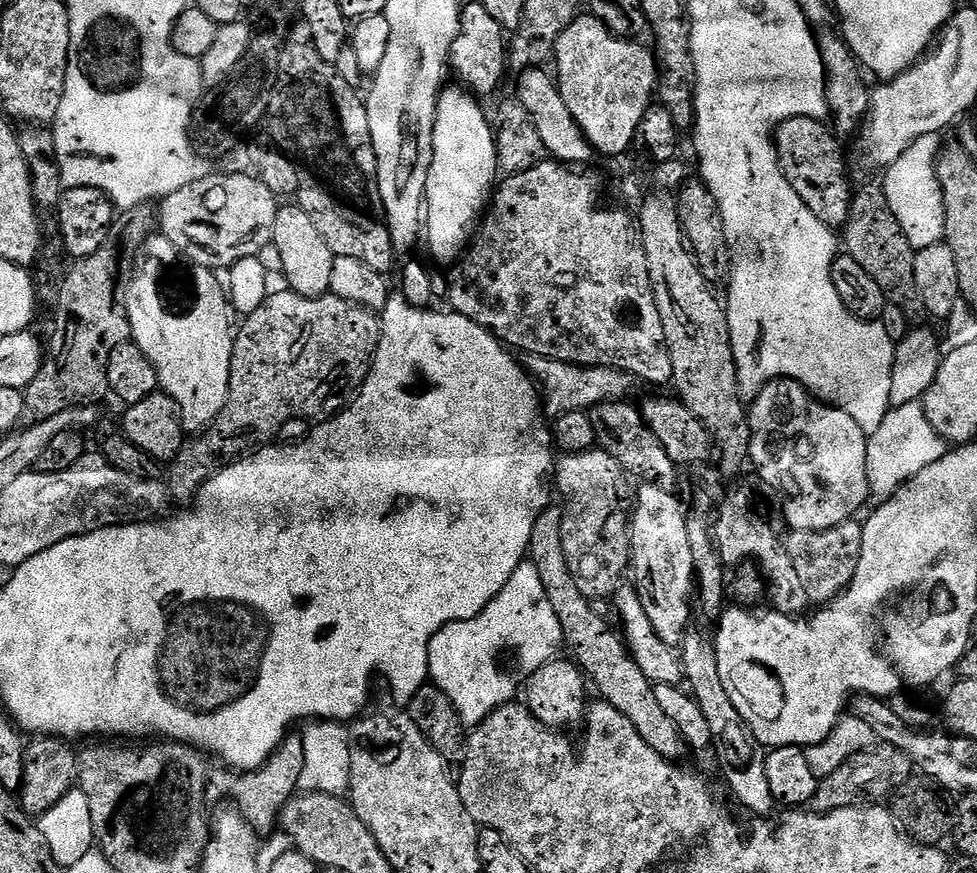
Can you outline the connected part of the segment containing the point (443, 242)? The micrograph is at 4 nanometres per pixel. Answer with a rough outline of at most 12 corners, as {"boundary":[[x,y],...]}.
{"boundary":[[445,87],[424,191],[428,248],[455,265],[498,177],[481,101]]}

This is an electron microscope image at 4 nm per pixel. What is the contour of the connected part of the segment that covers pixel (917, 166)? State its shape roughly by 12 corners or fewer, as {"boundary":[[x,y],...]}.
{"boundary":[[923,136],[883,173],[882,187],[914,249],[944,240],[936,162]]}

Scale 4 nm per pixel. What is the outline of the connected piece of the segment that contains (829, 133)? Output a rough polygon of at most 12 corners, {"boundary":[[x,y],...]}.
{"boundary":[[799,116],[774,133],[786,182],[843,229],[852,180],[841,137]]}

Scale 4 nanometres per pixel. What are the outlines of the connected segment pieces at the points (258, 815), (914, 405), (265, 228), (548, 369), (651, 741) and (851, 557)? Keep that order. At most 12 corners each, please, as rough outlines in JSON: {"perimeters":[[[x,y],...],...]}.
{"perimeters":[[[284,737],[252,772],[212,765],[204,801],[231,795],[260,836],[300,792],[304,737]],[[921,401],[868,437],[868,490],[884,504],[950,450]],[[209,174],[158,207],[187,260],[228,270],[278,232],[255,175]],[[528,356],[542,412],[555,418],[623,401],[629,377]],[[564,508],[534,522],[538,570],[571,659],[603,703],[673,762],[689,744],[562,546]],[[863,523],[792,532],[786,547],[813,605],[852,585]]]}

